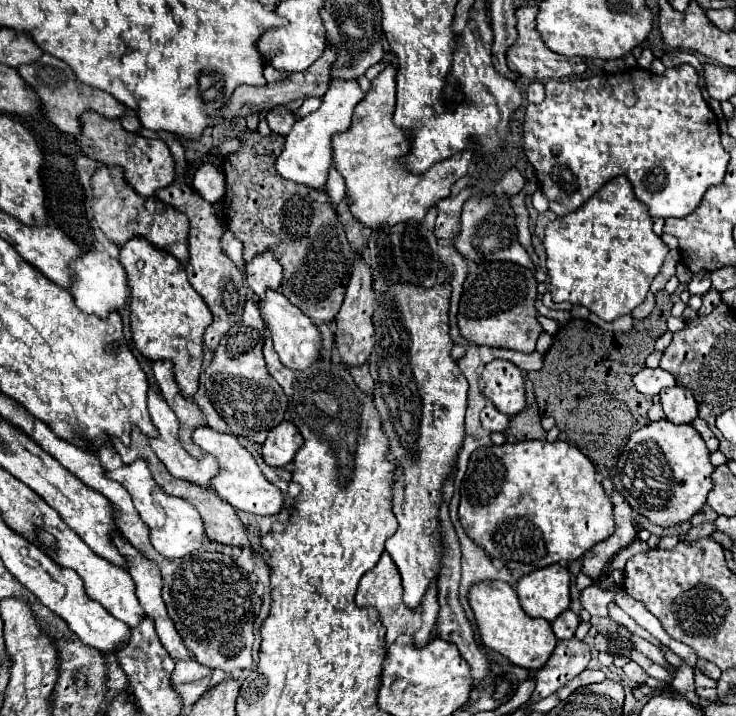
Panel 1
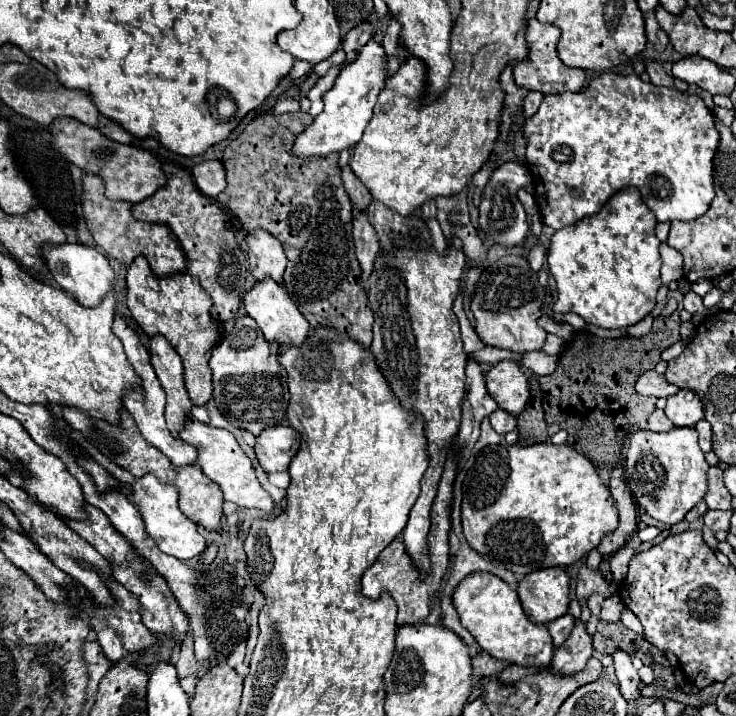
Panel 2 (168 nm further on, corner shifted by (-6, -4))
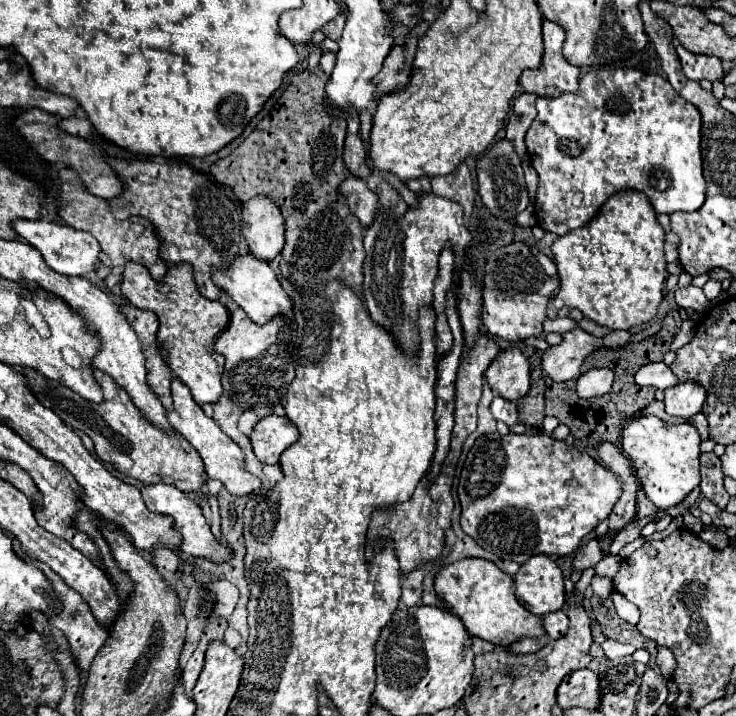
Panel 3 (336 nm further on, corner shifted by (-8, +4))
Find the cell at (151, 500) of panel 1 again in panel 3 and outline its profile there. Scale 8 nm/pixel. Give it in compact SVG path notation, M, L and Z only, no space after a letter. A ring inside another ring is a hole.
M154 483L154 485L146 485L142 487L142 497L144 497L144 503L146 507L150 507L150 511L156 511L156 513L166 513L174 519L174 531L178 531L182 535L182 543L180 543L180 551L184 557L206 557L214 563L220 563L220 561L226 561L230 557L230 549L214 539L212 531L210 531L210 525L206 523L204 515L202 515L202 509L198 503L194 503L186 493L178 491L174 485L170 483Z

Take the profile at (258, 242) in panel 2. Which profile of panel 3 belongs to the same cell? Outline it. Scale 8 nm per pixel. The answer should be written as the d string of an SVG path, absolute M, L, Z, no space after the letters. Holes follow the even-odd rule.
M254 197L242 207L242 235L250 253L260 261L272 261L284 247L284 219L268 197Z

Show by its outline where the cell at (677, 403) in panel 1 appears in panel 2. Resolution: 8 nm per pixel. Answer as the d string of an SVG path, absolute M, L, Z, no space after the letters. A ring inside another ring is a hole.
M680 389L676 395L668 397L664 413L676 427L692 427L704 419L700 397L690 389Z

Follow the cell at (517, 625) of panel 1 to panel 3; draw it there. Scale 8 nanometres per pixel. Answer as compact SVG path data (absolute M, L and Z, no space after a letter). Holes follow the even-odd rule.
M462 559L444 567L434 581L438 597L442 597L446 609L462 619L470 635L480 637L488 643L510 647L522 637L544 637L542 617L530 613L514 597L514 581L510 575L500 571L492 561L486 559Z

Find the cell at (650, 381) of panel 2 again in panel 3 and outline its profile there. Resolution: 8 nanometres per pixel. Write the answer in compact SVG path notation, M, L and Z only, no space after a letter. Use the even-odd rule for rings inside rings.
M648 363L644 367L640 367L636 371L636 383L646 387L646 385L652 385L656 389L668 389L668 387L674 387L678 383L676 375L670 371L670 367L666 363Z

